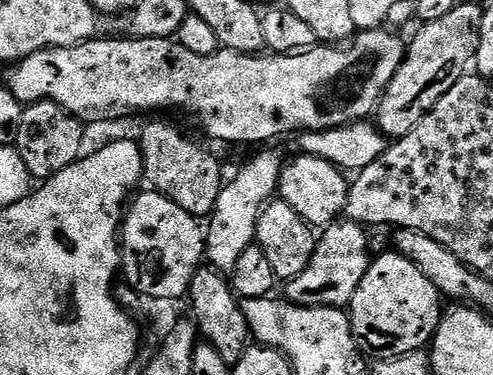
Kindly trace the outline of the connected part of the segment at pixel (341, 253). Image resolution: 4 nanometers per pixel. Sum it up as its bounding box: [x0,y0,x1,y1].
[284,221,371,308]

